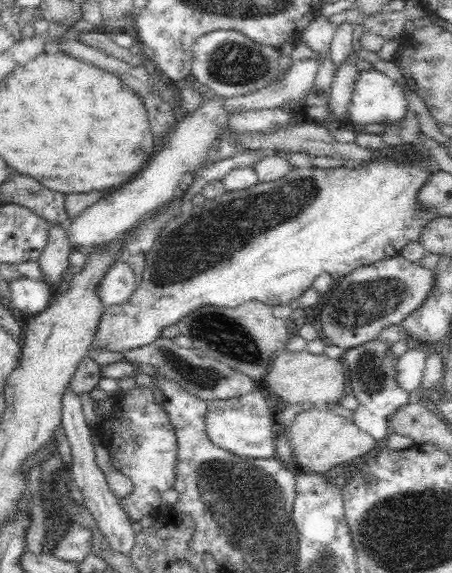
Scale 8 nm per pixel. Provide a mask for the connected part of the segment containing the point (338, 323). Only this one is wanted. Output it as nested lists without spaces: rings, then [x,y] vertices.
[[[400,255],[378,261],[373,265],[358,267],[340,279],[340,285],[332,291],[332,295],[328,297],[326,304],[322,307],[316,325],[319,325],[321,337],[327,344],[350,350],[377,339],[378,334],[388,325],[399,325],[426,301],[426,298],[431,295],[430,291],[434,288],[434,283],[434,270],[424,269]]]

